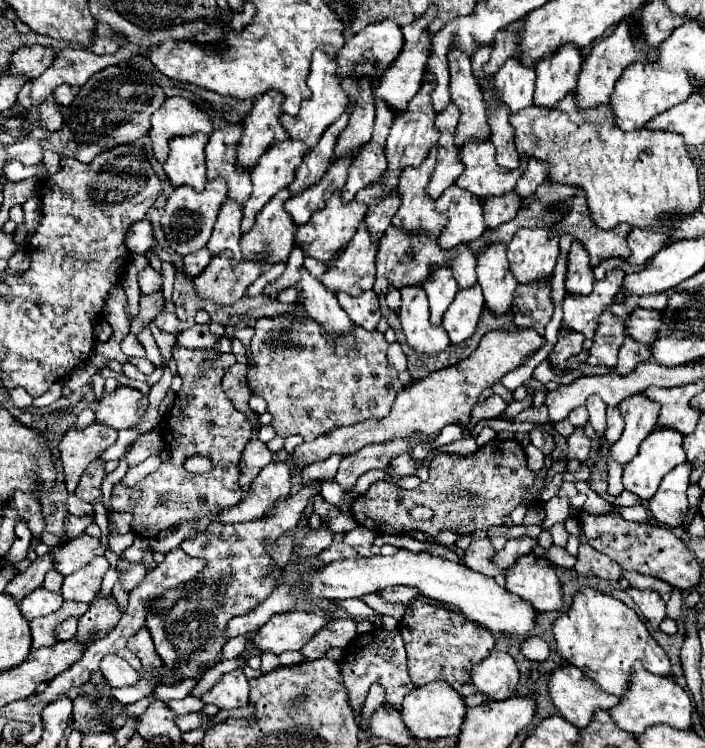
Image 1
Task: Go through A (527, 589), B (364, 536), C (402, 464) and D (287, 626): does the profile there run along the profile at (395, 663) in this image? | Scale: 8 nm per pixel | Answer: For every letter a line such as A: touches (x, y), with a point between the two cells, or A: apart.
A: apart
B: apart
C: apart
D: apart

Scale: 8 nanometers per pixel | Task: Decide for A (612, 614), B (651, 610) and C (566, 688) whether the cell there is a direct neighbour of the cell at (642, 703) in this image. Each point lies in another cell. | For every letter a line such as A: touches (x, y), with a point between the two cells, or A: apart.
A: touches (643, 668)
B: apart
C: touches (616, 704)

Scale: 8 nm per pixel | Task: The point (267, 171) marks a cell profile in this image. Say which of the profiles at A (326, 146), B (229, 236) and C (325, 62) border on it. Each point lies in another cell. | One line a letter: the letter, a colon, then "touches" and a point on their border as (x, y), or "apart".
A: touches (296, 171)
B: touches (241, 220)
C: touches (302, 141)

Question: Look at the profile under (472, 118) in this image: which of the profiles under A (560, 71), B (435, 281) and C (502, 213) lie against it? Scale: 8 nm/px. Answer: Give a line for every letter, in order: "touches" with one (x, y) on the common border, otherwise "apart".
A: apart
B: apart
C: apart

